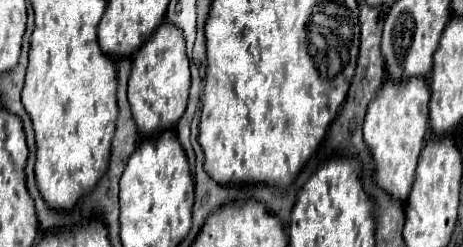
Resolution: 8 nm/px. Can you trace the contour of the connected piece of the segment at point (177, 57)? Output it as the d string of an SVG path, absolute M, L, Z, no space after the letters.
M164 21L132 59L128 101L138 131L144 137L150 137L176 127L178 119L186 111L188 89L190 89L190 65L188 65L184 35L178 27Z

